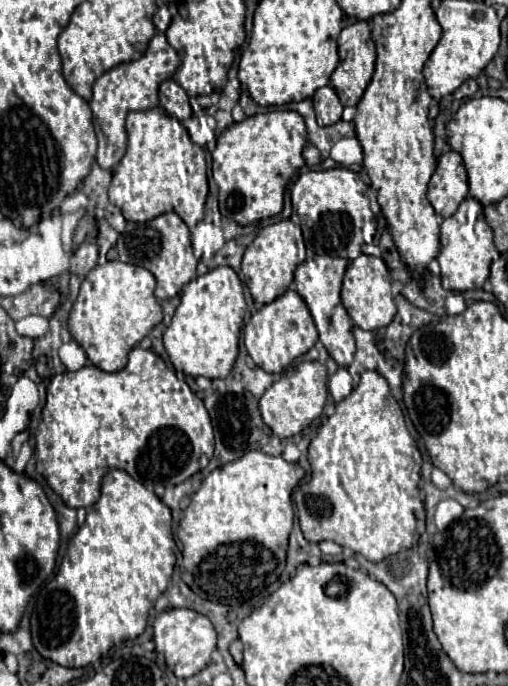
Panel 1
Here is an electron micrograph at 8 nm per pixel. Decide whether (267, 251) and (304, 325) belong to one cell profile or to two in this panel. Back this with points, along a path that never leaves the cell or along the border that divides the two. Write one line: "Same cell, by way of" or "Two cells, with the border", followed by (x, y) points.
Two cells, with the border (259, 306), (272, 303), (277, 297), (280, 297), (285, 291), (292, 288)

